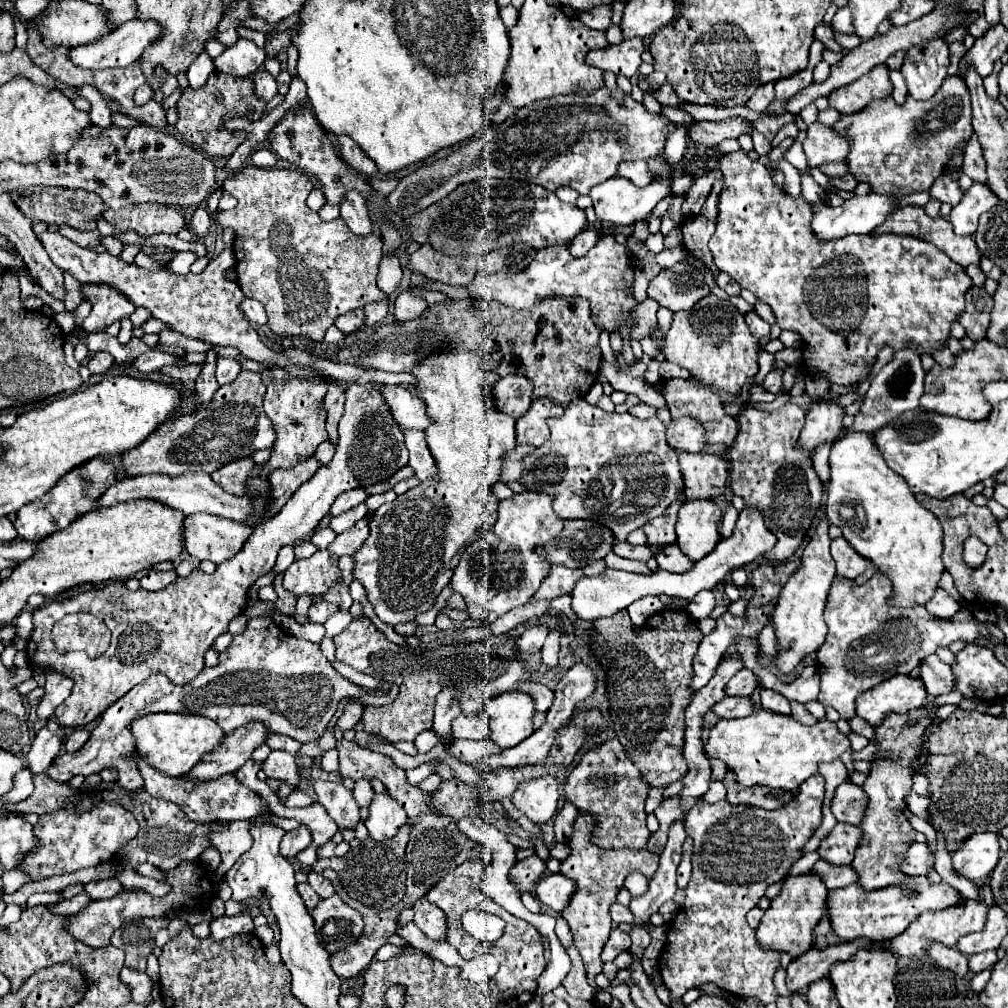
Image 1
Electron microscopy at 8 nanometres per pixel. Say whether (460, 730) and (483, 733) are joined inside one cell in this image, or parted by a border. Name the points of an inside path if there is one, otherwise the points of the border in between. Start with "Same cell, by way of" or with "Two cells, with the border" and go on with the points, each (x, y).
Same cell, by way of (471, 732)

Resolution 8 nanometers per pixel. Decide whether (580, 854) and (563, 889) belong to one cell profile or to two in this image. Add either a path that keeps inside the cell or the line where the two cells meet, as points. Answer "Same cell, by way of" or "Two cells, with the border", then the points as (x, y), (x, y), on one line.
Two cells, with the border (560, 872), (576, 884), (576, 891), (571, 897), (571, 902), (568, 902), (567, 907), (561, 913)

